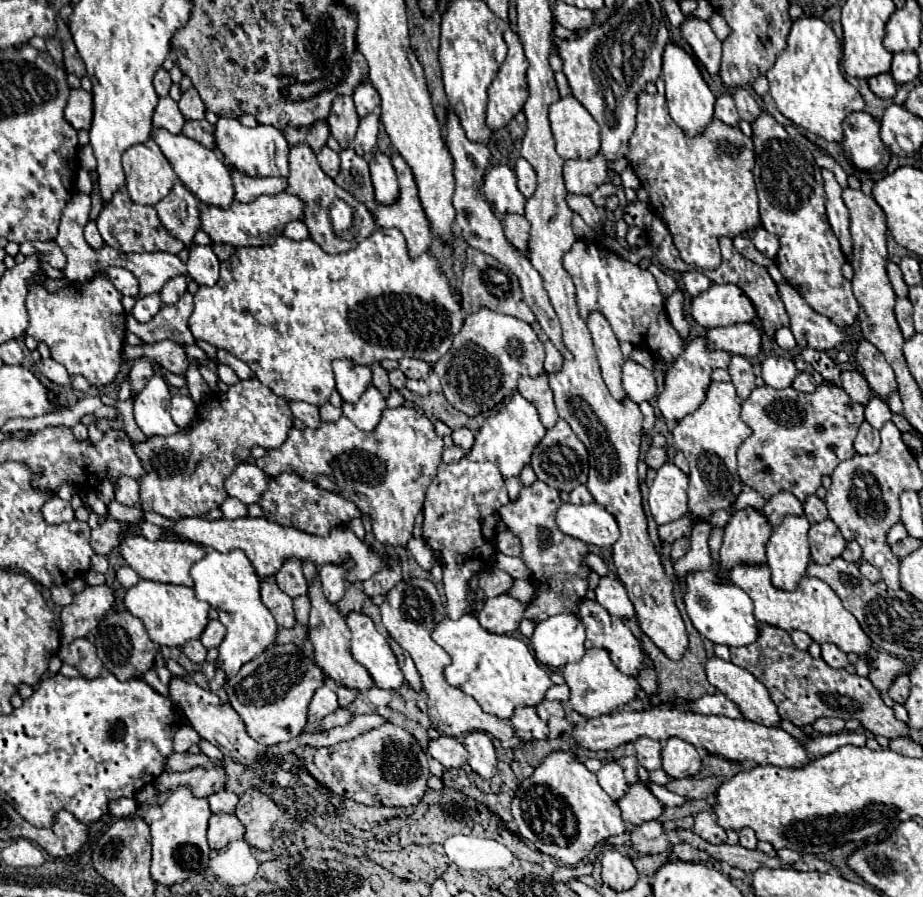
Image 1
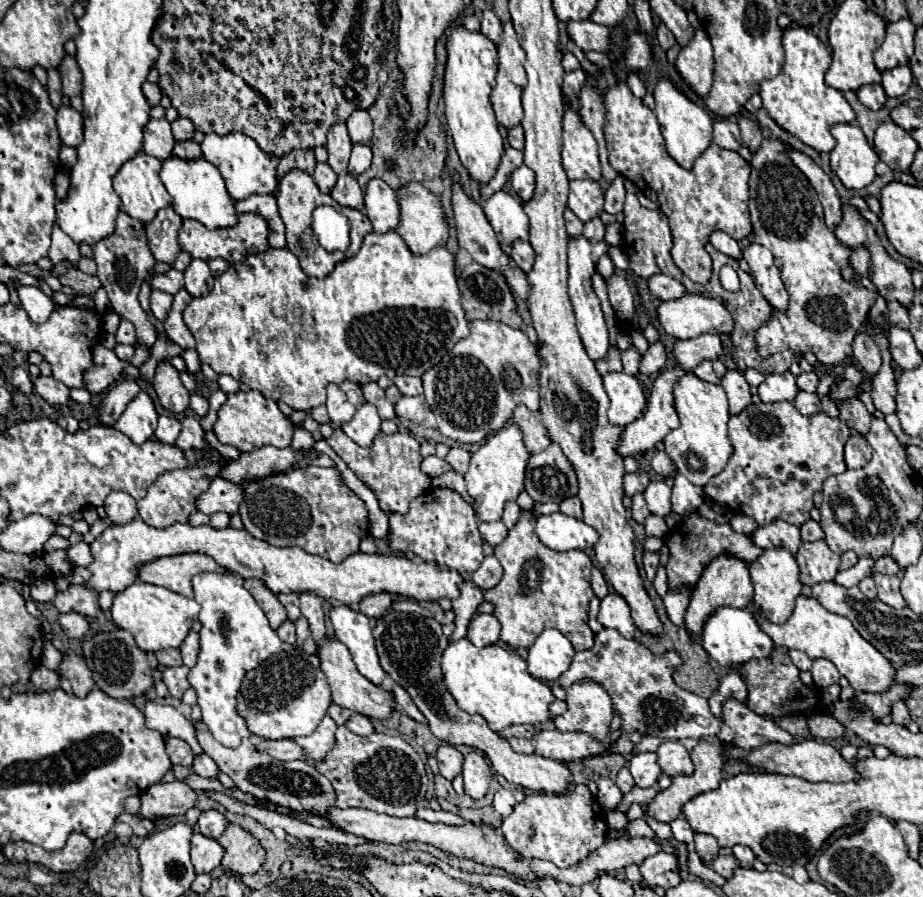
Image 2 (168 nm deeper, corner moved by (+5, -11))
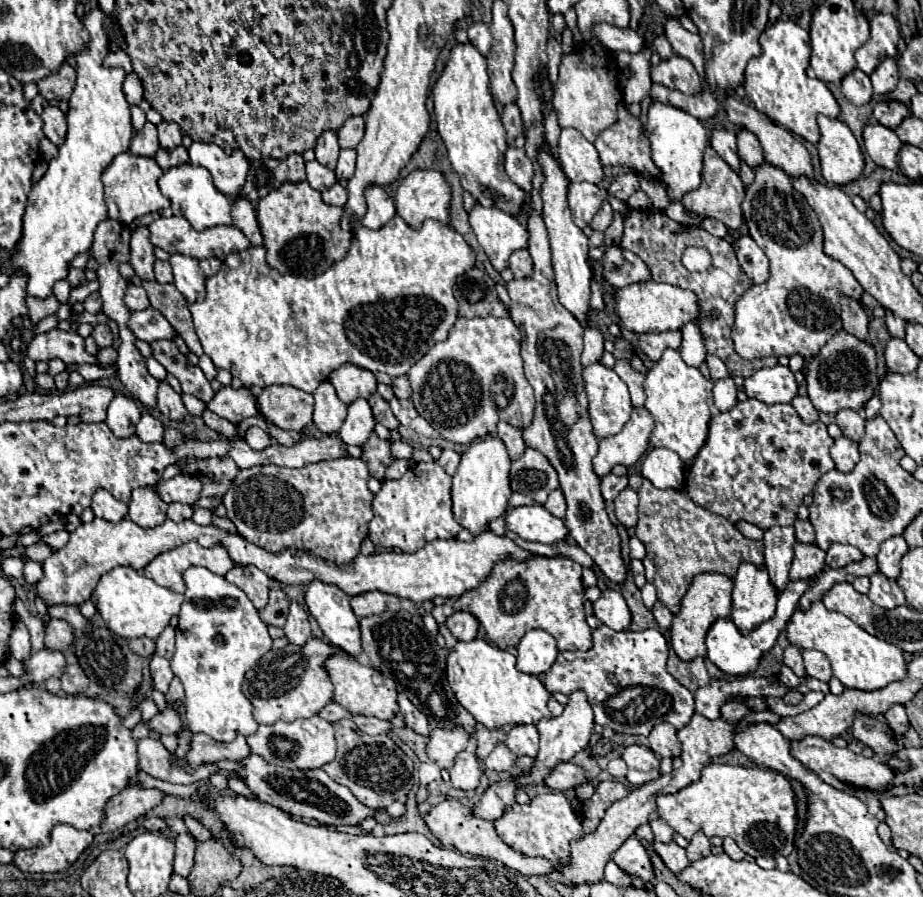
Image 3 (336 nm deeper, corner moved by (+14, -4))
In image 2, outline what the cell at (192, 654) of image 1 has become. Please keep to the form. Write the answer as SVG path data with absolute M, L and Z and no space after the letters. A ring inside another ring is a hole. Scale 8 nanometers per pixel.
M167 648L167 650L159 650L155 652L159 664L163 666L181 666L183 664L183 658L179 656L179 650L177 648Z

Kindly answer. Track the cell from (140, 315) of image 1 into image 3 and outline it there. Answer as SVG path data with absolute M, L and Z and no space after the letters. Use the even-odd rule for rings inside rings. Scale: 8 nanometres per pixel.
M96 325L96 327L92 329L92 337L94 337L94 341L96 341L96 345L98 345L100 349L112 345L112 333L110 333L110 329L108 329L106 325Z

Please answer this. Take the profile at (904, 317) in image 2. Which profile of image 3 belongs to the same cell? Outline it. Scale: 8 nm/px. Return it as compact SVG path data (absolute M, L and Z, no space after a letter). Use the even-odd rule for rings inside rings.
M886 311L886 325L888 325L888 331L890 331L892 337L904 339L904 327L906 327L906 321L902 321L900 317L896 317L892 311Z

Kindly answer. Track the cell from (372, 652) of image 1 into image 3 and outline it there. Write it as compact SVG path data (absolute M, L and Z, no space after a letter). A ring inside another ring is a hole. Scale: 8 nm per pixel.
M312 581L310 585L306 585L304 591L304 601L306 607L310 611L310 615L318 621L322 633L326 635L326 639L340 647L342 651L346 651L352 657L358 657L362 653L362 645L360 645L360 625L358 619L350 607L350 595L342 593L342 589L338 589L336 585L328 585L322 581Z

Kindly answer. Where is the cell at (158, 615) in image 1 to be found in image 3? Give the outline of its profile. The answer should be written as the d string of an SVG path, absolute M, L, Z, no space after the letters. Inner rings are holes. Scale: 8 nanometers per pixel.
M116 567L104 573L94 589L96 609L102 615L106 627L126 639L134 637L150 637L156 639L162 629L170 623L170 617L180 611L184 595L160 587L152 579L148 579L142 571L134 571L130 567Z

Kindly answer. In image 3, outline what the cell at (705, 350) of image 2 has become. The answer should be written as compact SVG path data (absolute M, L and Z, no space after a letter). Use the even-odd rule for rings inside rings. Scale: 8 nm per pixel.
M678 331L640 335L634 345L634 351L636 351L636 355L644 355L652 361L658 361L658 357L662 357L662 351L666 347L672 347L672 349L680 347L680 333Z

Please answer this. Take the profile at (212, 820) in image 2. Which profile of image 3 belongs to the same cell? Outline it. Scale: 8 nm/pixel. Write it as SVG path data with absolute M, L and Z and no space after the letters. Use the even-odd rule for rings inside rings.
M184 817L184 823L186 823L186 827L188 827L188 833L196 839L196 841L208 841L210 837L212 837L212 833L206 829L206 827L202 827L196 819L192 819L192 817Z

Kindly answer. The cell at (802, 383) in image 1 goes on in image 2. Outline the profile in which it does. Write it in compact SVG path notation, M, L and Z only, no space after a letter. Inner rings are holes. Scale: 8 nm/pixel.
M803 390L797 392L795 406L797 406L797 410L799 410L803 416L811 416L811 414L815 414L815 412L821 410L821 404L819 404L817 394L815 394L815 392L803 392Z

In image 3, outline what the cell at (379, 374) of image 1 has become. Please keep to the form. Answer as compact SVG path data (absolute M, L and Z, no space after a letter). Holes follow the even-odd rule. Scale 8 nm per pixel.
M374 393L374 395L368 399L368 403L370 403L370 407L372 407L372 411L374 411L374 419L376 419L378 423L382 423L382 425L384 425L386 429L390 429L390 431L394 431L394 429L400 427L400 423L398 423L398 419L394 417L390 405L388 405L378 393Z

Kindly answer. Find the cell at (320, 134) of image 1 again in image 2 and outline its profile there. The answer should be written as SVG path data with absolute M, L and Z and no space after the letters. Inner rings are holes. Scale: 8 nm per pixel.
M303 148L291 150L287 156L281 158L281 162L279 162L279 166L277 166L277 176L281 178L281 176L283 176L285 172L289 172L291 168L299 168L299 170L303 170L303 172L307 172L307 174L313 174L315 164L317 164L317 160L315 160L315 154L313 154L311 148L307 148L307 150L303 150Z

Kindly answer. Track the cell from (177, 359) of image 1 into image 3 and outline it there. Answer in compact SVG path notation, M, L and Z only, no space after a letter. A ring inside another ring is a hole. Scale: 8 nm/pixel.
M160 381L160 389L158 389L158 409L170 421L184 421L188 417L182 397L164 381Z

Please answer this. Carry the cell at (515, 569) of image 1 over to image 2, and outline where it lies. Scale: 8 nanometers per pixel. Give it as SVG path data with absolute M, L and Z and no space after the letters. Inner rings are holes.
M429 490L427 494L415 498L411 502L411 510L405 516L389 516L389 528L391 534L387 544L393 550L405 552L405 548L409 548L425 562L435 562L461 574L473 574L485 558L475 512L459 494L451 490Z

